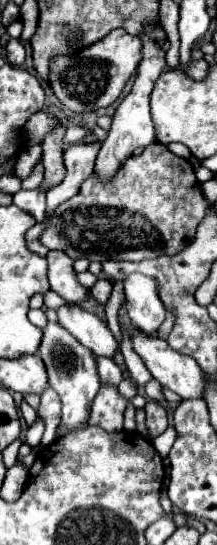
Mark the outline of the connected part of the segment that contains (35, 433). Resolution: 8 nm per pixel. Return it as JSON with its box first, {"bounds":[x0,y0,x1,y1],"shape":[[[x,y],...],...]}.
{"bounds":[25,418,43,446],"shape":[[[37,418],[37,424],[35,426],[31,426],[29,430],[27,430],[27,436],[25,436],[25,442],[29,444],[29,446],[39,446],[39,442],[41,442],[41,436],[43,436],[43,422],[41,422],[41,418]]]}

